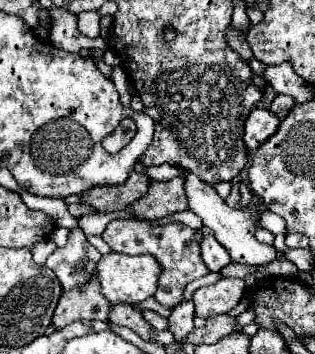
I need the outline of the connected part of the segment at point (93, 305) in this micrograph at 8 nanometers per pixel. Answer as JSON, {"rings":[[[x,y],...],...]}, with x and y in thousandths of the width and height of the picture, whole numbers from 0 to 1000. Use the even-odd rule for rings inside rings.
{"rings":[[[292,785],[254,819],[222,819],[197,831],[171,876],[165,915],[178,921],[178,932],[197,932],[248,904],[343,904],[343,893],[349,853],[337,853],[337,842],[317,831],[311,785]]]}

